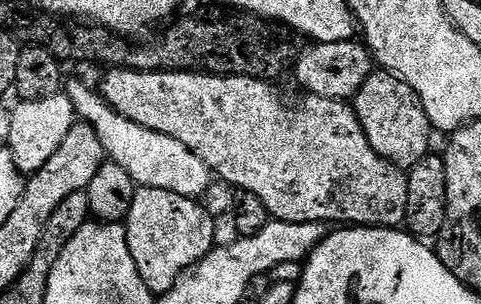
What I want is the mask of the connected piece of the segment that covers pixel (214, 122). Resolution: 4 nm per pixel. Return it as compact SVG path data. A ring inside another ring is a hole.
M109 68L106 71L106 76L101 80L101 86L99 86L99 93L105 101L117 111L120 116L127 118L131 122L135 122L139 126L143 126L147 130L155 130L159 134L167 134L167 138L178 139L179 142L187 146L187 150L197 155L199 159L205 163L212 175L219 181L226 180L233 188L239 189L242 193L249 193L254 195L255 198L259 198L259 201L263 202L263 206L266 207L268 215L275 220L282 220L283 222L295 222L296 224L302 224L303 222L311 222L312 224L324 224L326 226L360 226L362 228L396 228L404 225L405 215L407 214L407 182L409 181L408 175L402 169L396 168L391 162L387 162L381 157L378 152L373 149L371 142L367 142L367 134L363 130L363 126L359 122L356 112L353 110L352 103L343 100L332 100L331 98L319 98L318 96L306 95L305 100L292 100L289 96L284 96L283 93L277 89L270 81L256 80L254 76L214 76L204 70L198 70L196 72L134 72L128 68Z

